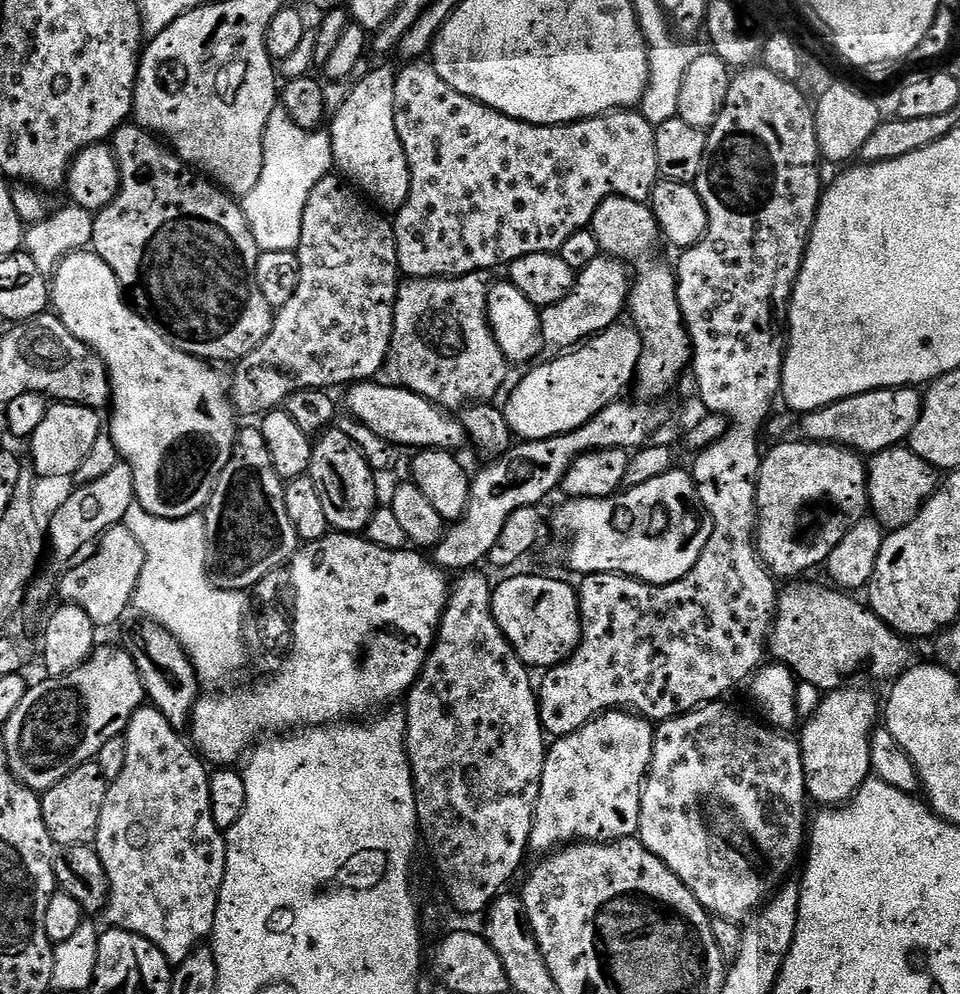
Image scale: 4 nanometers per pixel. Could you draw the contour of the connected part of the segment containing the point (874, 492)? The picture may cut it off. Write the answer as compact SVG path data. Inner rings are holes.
M907 446L887 448L875 453L867 461L866 467L868 469L868 506L871 515L888 530L895 530L909 524L920 512L920 507L936 493L936 489L942 483L941 473L934 466L930 466L930 462L918 458L918 454L914 454L914 450Z

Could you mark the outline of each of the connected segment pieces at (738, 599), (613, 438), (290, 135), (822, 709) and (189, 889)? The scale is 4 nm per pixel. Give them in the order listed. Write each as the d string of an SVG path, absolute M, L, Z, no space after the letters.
M749 66L739 69L730 82L730 90L726 90L726 102L718 114L718 118L707 129L706 154L702 158L702 170L694 185L696 193L702 198L708 215L706 234L693 248L685 248L679 253L680 261L675 261L676 289L678 302L684 315L684 325L688 328L688 338L692 341L692 363L690 370L696 374L698 398L709 410L717 412L728 419L726 434L714 442L714 446L705 448L695 457L690 465L692 480L704 503L704 511L710 517L712 533L698 558L698 562L678 582L673 584L645 584L643 580L634 580L630 576L617 576L614 572L594 572L583 577L578 584L580 598L581 634L577 647L568 660L563 660L556 668L547 669L543 673L544 681L538 684L540 701L540 721L549 737L569 736L596 719L603 712L627 710L643 716L653 722L669 720L671 716L682 716L692 712L701 704L719 701L727 692L732 692L740 683L751 681L760 671L766 660L768 634L772 631L772 622L776 619L776 602L778 599L777 577L769 572L756 550L756 480L760 476L762 448L756 445L756 435L762 432L766 421L773 415L772 403L781 395L780 383L784 369L784 349L788 331L788 307L792 304L792 291L804 261L804 252L808 248L808 239L816 221L816 211L820 208L822 183L820 184L820 164L822 157L816 133L816 110L813 101L804 97L799 83L780 77L763 66Z
M617 402L606 406L590 422L545 440L526 440L517 443L504 456L485 463L480 473L471 477L470 502L462 519L455 521L445 531L444 537L434 549L434 563L445 573L463 574L483 565L487 561L494 542L502 535L502 526L514 510L522 506L531 508L543 505L543 500L552 491L559 489L566 478L566 470L582 454L594 450L614 450L622 448L635 450L649 443L648 431L656 424L656 416L640 404Z
M282 106L273 109L264 131L262 178L258 178L258 186L254 186L250 194L242 197L246 222L250 222L254 242L261 252L295 252L300 247L306 198L310 198L310 190L314 190L333 168L332 144L327 131L302 130L302 126L294 126Z
M845 686L836 688L833 692L827 693L823 697L824 701L816 708L816 713L803 724L798 732L800 742L800 753L804 763L804 777L806 778L806 790L809 801L820 803L820 806L839 806L848 803L852 795L856 793L872 776L870 766L870 738L877 727L878 717L882 708L876 705L876 696L872 692L867 692L864 688L851 688Z
M141 706L132 715L123 735L126 742L126 766L122 766L122 774L118 774L118 778L108 785L106 802L102 802L102 818L98 818L98 834L94 845L96 853L102 858L102 864L106 866L108 875L106 917L108 916L109 921L107 923L122 930L130 930L134 934L154 942L154 946L158 946L158 950L162 950L164 957L173 966L186 962L186 958L190 958L192 951L201 947L211 937L214 918L218 910L218 898L226 874L226 850L228 849L225 833L214 822L214 814L210 814L209 769L204 769L205 761L193 751L189 741L185 737L184 741L180 736L183 735L174 726L170 726L170 722L166 722L164 715L156 708Z

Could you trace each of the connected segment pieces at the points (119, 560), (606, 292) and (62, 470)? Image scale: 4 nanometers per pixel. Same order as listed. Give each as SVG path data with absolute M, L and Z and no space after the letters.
M114 527L101 536L89 560L83 560L65 571L68 573L64 581L58 584L59 595L61 592L67 603L86 610L97 629L104 630L116 623L119 625L125 619L124 611L133 603L144 564L144 547L140 545L140 540L134 538L128 528Z
M601 255L590 262L582 271L575 273L572 289L558 302L549 304L540 313L544 327L543 351L548 354L563 354L575 349L586 340L591 340L599 332L621 319L620 311L625 311L630 291L630 268L623 260Z
M53 403L46 418L42 418L42 426L38 426L38 430L34 430L30 438L35 475L46 479L61 478L63 475L75 477L78 466L86 462L86 454L94 450L94 442L98 442L102 435L100 416L101 413L97 409L81 404Z

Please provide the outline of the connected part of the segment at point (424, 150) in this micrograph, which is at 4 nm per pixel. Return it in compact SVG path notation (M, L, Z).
M421 58L405 63L396 73L394 86L394 124L398 138L405 150L406 162L409 166L409 197L395 213L396 230L396 262L399 271L413 280L434 280L465 276L471 272L488 272L492 268L503 269L511 266L515 260L526 254L559 253L562 242L570 238L578 230L589 227L598 210L598 206L611 196L625 196L634 202L648 202L652 192L661 179L658 170L658 153L654 151L655 127L639 110L617 110L606 112L603 116L593 116L591 120L577 120L574 124L527 124L521 120L510 118L466 94L458 94L454 86L450 86L438 73L436 67L427 59Z

